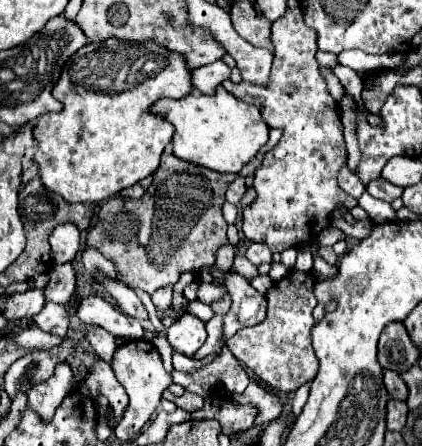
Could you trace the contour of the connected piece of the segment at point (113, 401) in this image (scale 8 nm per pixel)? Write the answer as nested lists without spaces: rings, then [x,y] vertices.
[[[103,360],[95,362],[95,368],[89,371],[85,381],[79,384],[78,391],[93,400],[99,396],[105,396],[109,400],[109,406],[115,412],[117,422],[123,418],[123,410],[129,404],[125,388],[115,380],[115,374],[109,362],[103,362]]]

